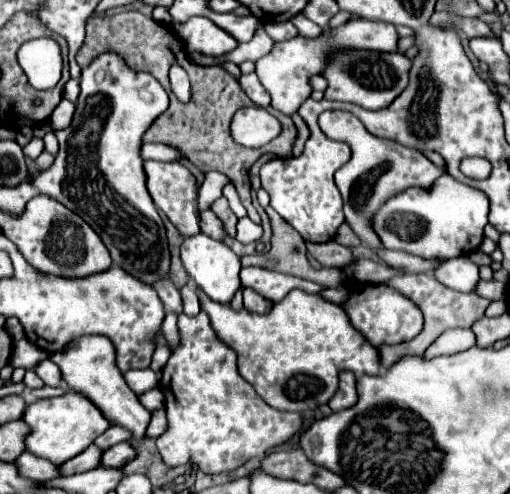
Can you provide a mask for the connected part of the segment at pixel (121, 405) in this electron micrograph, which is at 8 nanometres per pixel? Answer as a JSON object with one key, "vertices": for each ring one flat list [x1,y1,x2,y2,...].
{"vertices":[[86,335,84,339,70,343,64,351,52,353,50,359,62,369,62,377,68,383,68,387,72,391,82,393,84,397,88,395,88,399,96,403,96,407,112,425,120,425,128,429,136,441,146,439,146,429,150,425,152,413,140,405,136,393,126,385,122,373,114,363,114,347,106,337]]}

